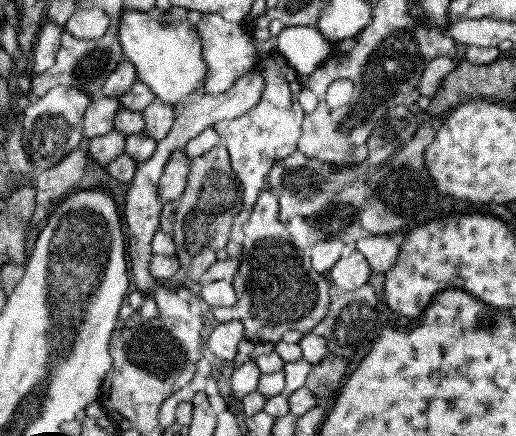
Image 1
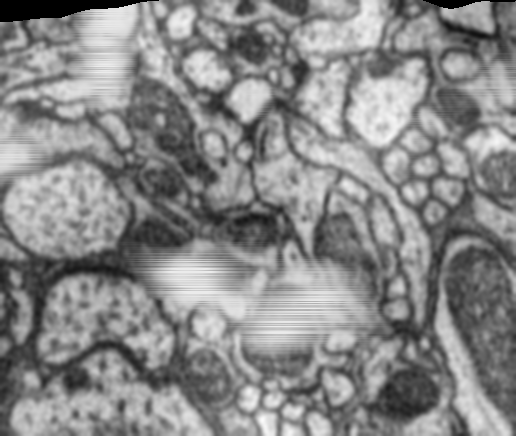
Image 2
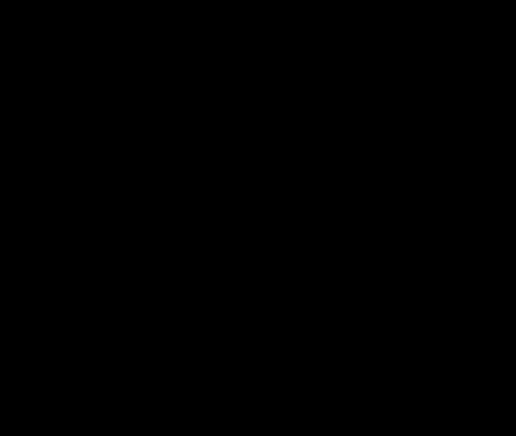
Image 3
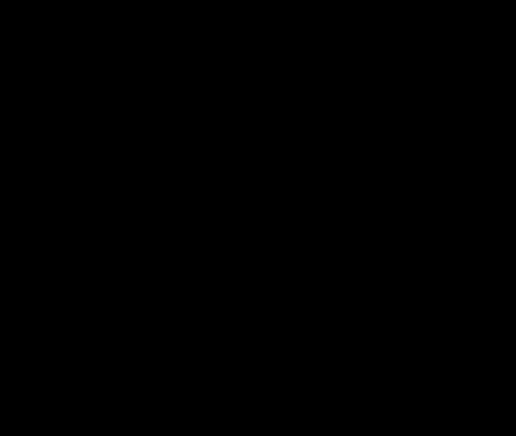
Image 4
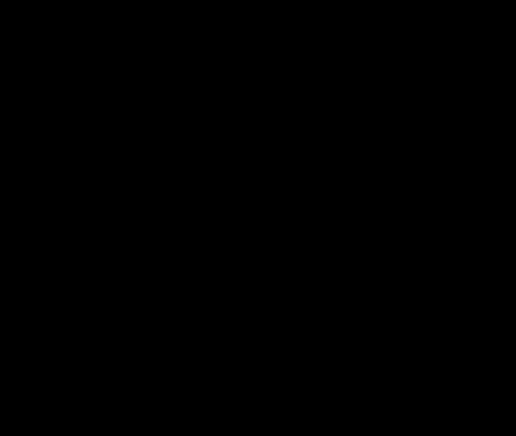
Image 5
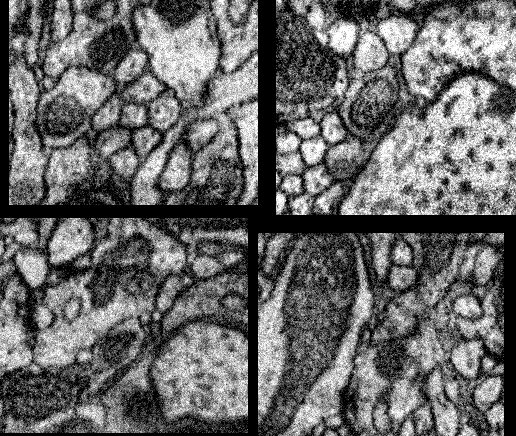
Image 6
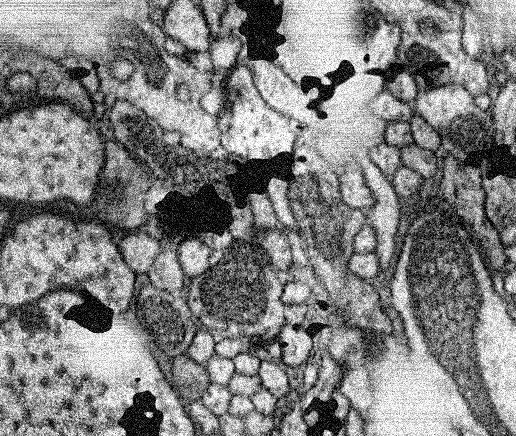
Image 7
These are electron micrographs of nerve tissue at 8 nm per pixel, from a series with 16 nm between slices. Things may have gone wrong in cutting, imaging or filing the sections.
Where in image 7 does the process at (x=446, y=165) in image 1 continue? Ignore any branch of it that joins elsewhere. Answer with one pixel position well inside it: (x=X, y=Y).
(x=48, y=152)

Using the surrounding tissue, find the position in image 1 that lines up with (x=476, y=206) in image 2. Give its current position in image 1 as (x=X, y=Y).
(x=79, y=165)

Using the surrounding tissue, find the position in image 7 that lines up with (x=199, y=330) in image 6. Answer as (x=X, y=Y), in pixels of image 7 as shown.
(x=55, y=111)

